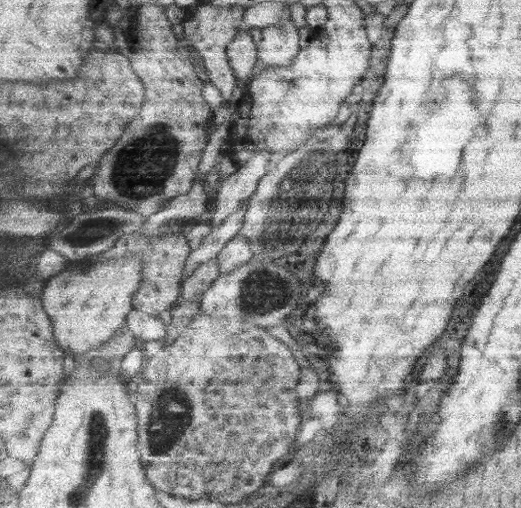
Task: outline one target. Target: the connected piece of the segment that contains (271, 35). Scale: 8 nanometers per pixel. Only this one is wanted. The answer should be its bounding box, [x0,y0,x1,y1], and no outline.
[258,19,301,67]

